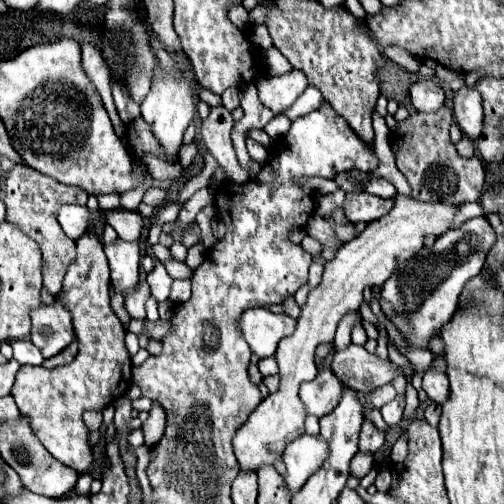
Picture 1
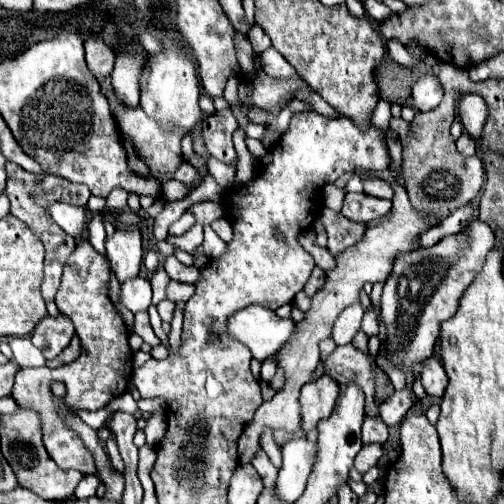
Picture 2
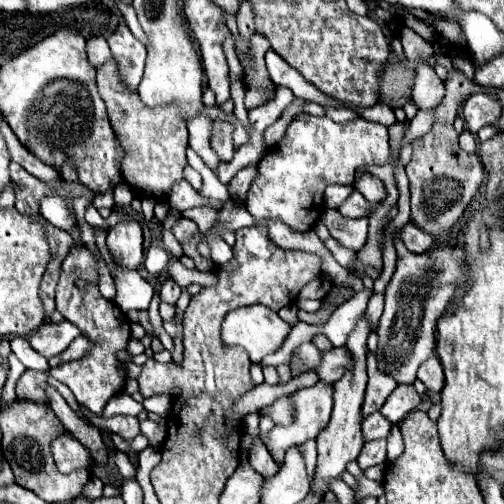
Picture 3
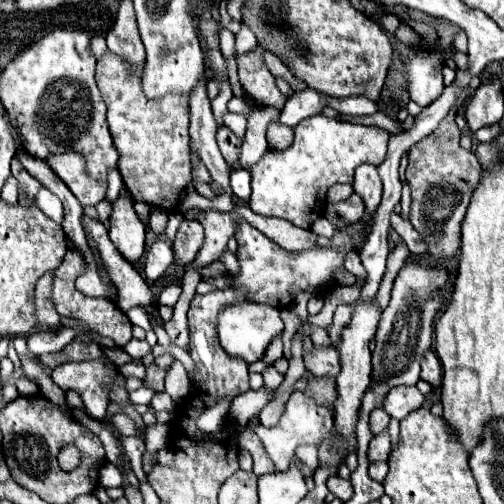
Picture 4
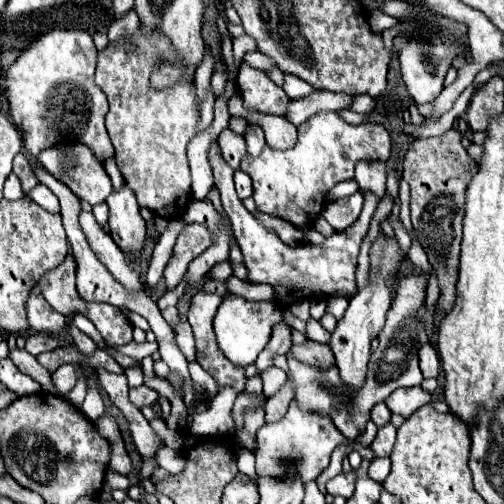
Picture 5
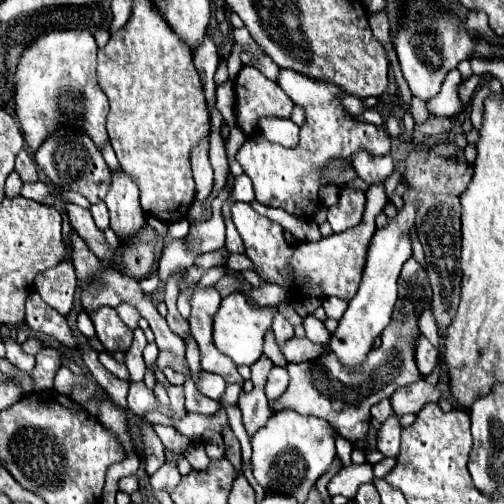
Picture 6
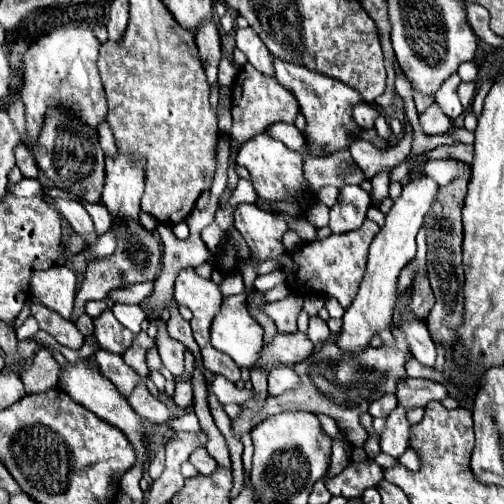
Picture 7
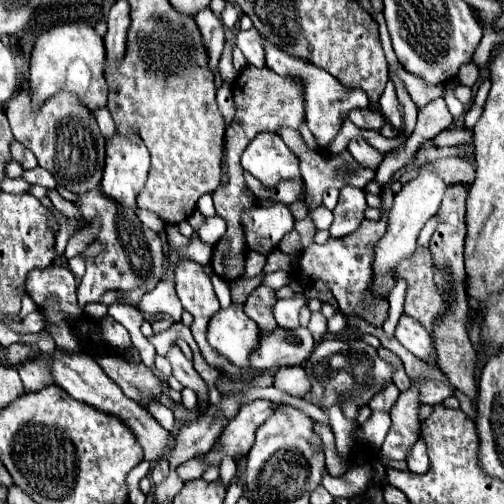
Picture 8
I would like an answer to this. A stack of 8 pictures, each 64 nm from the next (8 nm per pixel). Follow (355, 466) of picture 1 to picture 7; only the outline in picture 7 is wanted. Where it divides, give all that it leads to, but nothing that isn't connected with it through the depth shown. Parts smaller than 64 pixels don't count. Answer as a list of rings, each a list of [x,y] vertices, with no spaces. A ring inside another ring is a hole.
[[[398,406],[386,420],[386,426],[380,436],[380,450],[390,454],[392,458],[400,458],[408,448],[408,432],[410,424],[406,420],[406,412]]]

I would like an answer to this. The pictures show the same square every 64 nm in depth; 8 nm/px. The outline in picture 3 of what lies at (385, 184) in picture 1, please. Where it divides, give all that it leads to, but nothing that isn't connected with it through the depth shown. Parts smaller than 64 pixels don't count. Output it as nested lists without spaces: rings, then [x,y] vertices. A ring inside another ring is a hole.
[[[364,174],[358,184],[356,184],[356,190],[370,202],[380,202],[386,198],[386,186],[380,178],[376,176],[370,176],[370,174]]]

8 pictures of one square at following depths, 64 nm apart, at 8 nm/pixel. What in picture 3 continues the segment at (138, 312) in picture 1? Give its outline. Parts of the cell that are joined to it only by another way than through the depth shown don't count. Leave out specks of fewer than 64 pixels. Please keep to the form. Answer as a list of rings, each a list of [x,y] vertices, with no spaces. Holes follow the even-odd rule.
[[[116,266],[116,290],[118,294],[114,302],[120,306],[122,312],[146,310],[154,296],[154,288],[138,272],[122,272],[118,266]]]

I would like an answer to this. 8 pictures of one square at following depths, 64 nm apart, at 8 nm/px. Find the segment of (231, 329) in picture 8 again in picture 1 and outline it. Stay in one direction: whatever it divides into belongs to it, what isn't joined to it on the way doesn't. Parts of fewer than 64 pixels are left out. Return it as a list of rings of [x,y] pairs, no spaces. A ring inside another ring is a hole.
[[[250,308],[240,318],[240,330],[250,350],[260,358],[268,358],[274,356],[278,342],[296,330],[296,320],[266,308]]]

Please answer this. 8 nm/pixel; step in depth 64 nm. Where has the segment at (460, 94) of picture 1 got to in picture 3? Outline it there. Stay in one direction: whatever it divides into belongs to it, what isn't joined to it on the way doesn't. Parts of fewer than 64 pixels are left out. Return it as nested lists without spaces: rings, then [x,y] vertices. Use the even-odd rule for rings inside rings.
[[[482,92],[472,94],[466,98],[462,106],[466,128],[476,134],[482,126],[493,124],[501,114],[501,105],[495,99]]]

